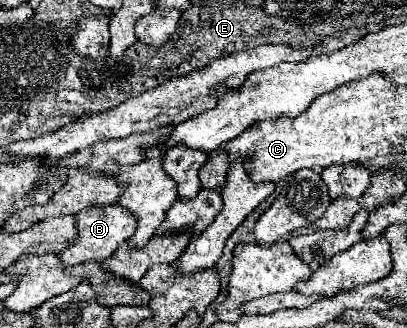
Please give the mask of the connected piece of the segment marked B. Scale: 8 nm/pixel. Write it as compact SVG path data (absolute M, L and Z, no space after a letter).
M114 203L110 207L88 207L88 209L82 209L80 213L76 213L76 229L78 229L78 235L76 235L74 243L70 243L66 249L62 249L58 253L58 259L62 261L64 267L82 265L88 261L104 263L134 233L136 221L134 221L134 217L130 217L130 213L126 213L120 205Z

